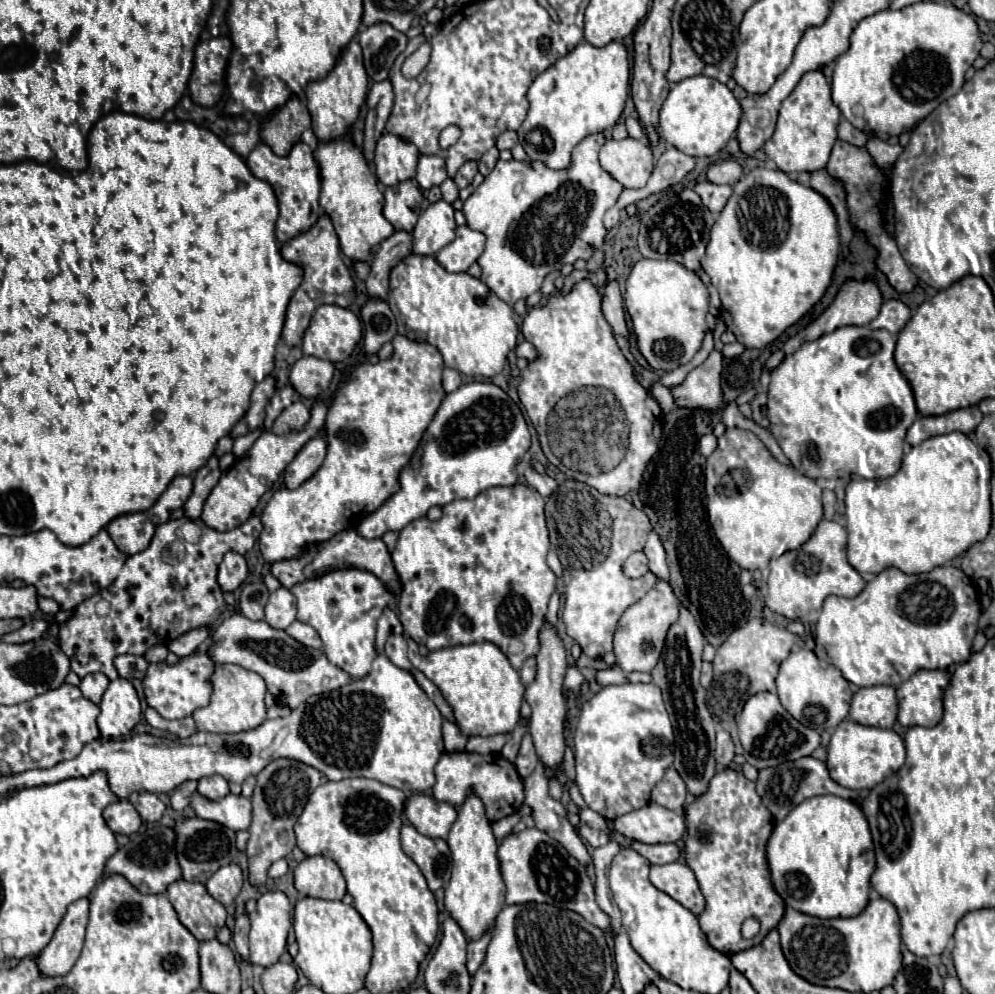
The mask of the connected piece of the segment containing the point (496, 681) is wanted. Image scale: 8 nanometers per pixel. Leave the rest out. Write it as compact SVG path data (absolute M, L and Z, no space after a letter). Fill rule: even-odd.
M409 640L409 660L415 670L429 676L429 680L441 690L445 700L451 704L457 726L463 734L491 736L511 732L515 728L525 686L521 684L519 672L493 642L449 646L421 656L417 652L417 644Z

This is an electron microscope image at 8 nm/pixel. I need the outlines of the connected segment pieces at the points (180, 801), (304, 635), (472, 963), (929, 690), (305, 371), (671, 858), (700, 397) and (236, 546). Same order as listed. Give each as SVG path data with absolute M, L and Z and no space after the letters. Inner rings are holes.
M183 782L177 790L171 792L171 808L173 810L185 810L191 800L191 792L195 792L197 782Z
M295 620L285 632L287 632L291 638L295 638L297 642L301 642L303 646L307 646L307 648L321 648L321 646L323 646L323 644L321 644L321 638L319 638L319 634L317 634L317 630L311 628L309 624L299 622L299 620Z
M491 928L481 938L469 940L469 946L467 946L467 968L469 968L471 974L481 966L489 940L491 940Z
M919 670L907 682L897 688L899 716L903 726L937 726L943 718L943 694L951 682L951 672L947 670Z
M315 356L299 358L289 374L289 384L307 400L317 400L323 396L333 380L335 366L329 360Z
M633 842L633 848L645 856L651 864L669 864L675 862L681 854L677 844L641 844L641 842Z
M713 350L709 358L693 368L681 386L671 388L671 394L679 406L717 410L721 404L721 350Z
M253 514L245 524L219 532L199 520L203 538L191 544L175 534L175 528L181 526L183 520L185 518L159 524L149 548L129 556L119 578L111 586L81 602L71 612L71 618L59 624L59 646L69 656L71 670L79 678L91 672L103 672L109 680L115 680L119 674L113 660L119 654L143 656L149 648L157 644L167 646L193 628L213 626L225 610L223 592L217 584L217 566L225 552L245 554L251 550L263 530L263 522ZM101 600L109 602L107 616L97 614L97 604Z

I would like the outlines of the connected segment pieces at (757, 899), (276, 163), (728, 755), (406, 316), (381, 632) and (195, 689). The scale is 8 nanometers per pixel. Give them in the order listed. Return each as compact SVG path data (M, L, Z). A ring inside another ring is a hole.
M725 768L711 778L707 790L695 802L685 806L683 818L687 824L683 854L707 902L699 916L699 926L709 944L723 954L757 946L779 924L785 912L785 904L771 884L765 858L765 846L775 826L773 814L763 806L755 784L743 772ZM751 916L761 922L761 930L755 938L745 940L741 938L741 924Z
M299 140L285 158L279 158L277 154L273 154L273 150L267 144L257 144L247 156L247 166L257 178L269 182L271 188L275 190L275 196L279 200L279 218L277 218L275 234L279 242L287 242L289 238L293 238L299 232L309 230L317 222L319 212L321 212L319 168L317 168L317 162L313 160L311 148L305 142Z
M719 730L717 732L717 750L715 750L715 758L717 762L721 762L723 766L729 766L733 762L733 740L729 736L729 732Z
M407 256L397 266L391 268L389 278L389 302L391 312L397 318L397 330L401 336L407 336L415 342L427 342L439 348L445 366L455 368L467 376L497 376L505 362L507 354L517 346L517 322L513 318L513 308L505 304L497 294L487 288L479 278L471 274L449 274L435 256Z
M385 610L377 622L377 638L375 638L375 650L377 652L383 652L385 640L391 634L391 622L389 620L391 620L391 610Z
M197 652L187 658L181 658L181 662L177 666L167 666L165 662L151 664L143 678L143 690L145 690L147 704L151 708L155 708L167 720L191 716L193 710L209 704L209 696L211 696L209 674L213 672L213 668L215 668L215 664L211 662L211 658L205 652Z

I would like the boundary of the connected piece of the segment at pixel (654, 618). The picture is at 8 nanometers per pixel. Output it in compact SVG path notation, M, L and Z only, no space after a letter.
M659 578L657 584L641 600L629 606L619 620L619 626L615 632L615 648L613 648L617 656L617 664L625 672L631 672L631 670L651 672L663 650L667 630L671 628L671 624L675 624L675 618L679 618L679 600L675 598L669 582Z

